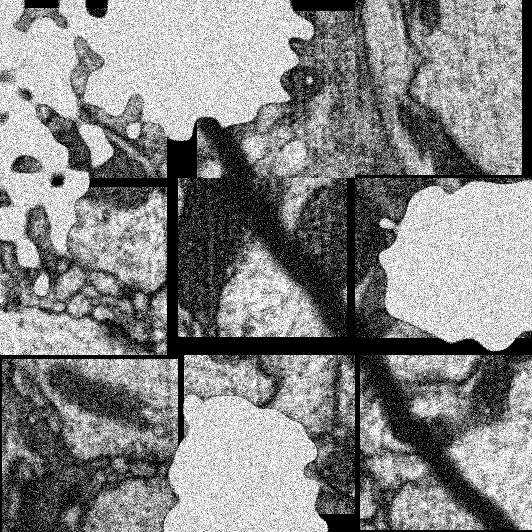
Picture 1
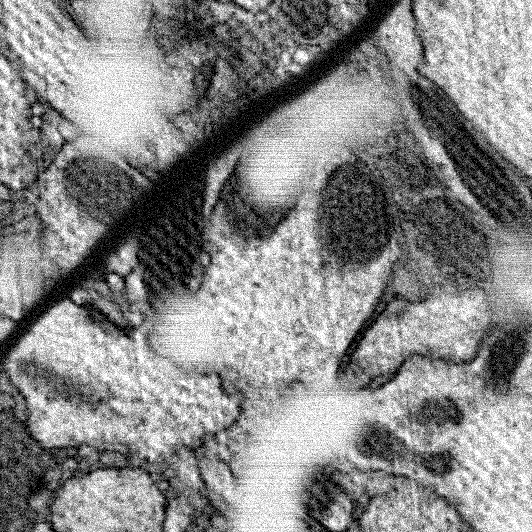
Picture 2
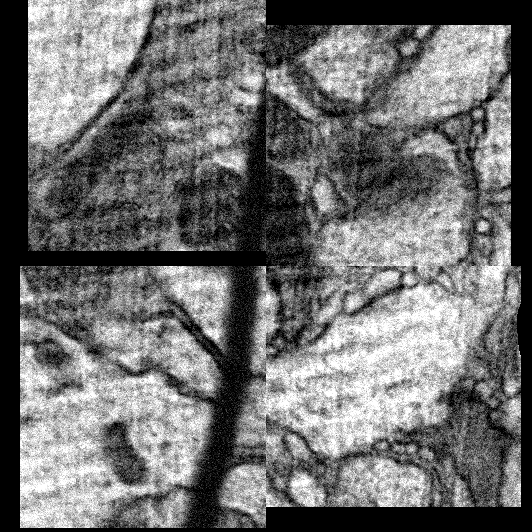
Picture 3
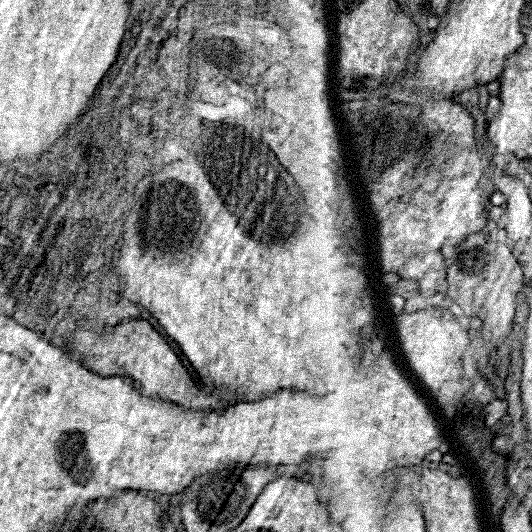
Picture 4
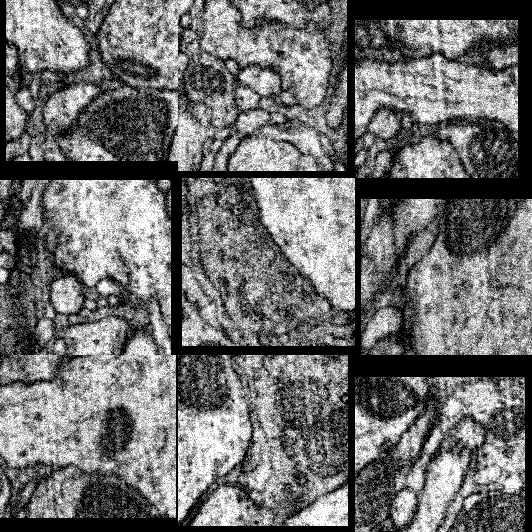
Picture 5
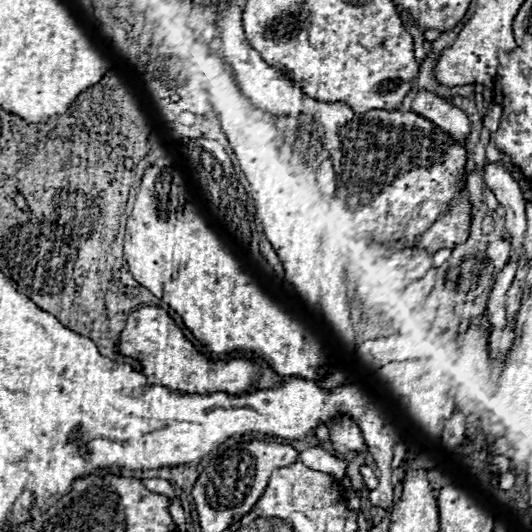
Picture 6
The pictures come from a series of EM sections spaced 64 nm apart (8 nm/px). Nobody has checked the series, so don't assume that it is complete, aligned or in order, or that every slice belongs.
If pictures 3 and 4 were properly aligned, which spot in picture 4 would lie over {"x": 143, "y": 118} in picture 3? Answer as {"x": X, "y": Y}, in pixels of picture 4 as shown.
{"x": 110, "y": 135}

